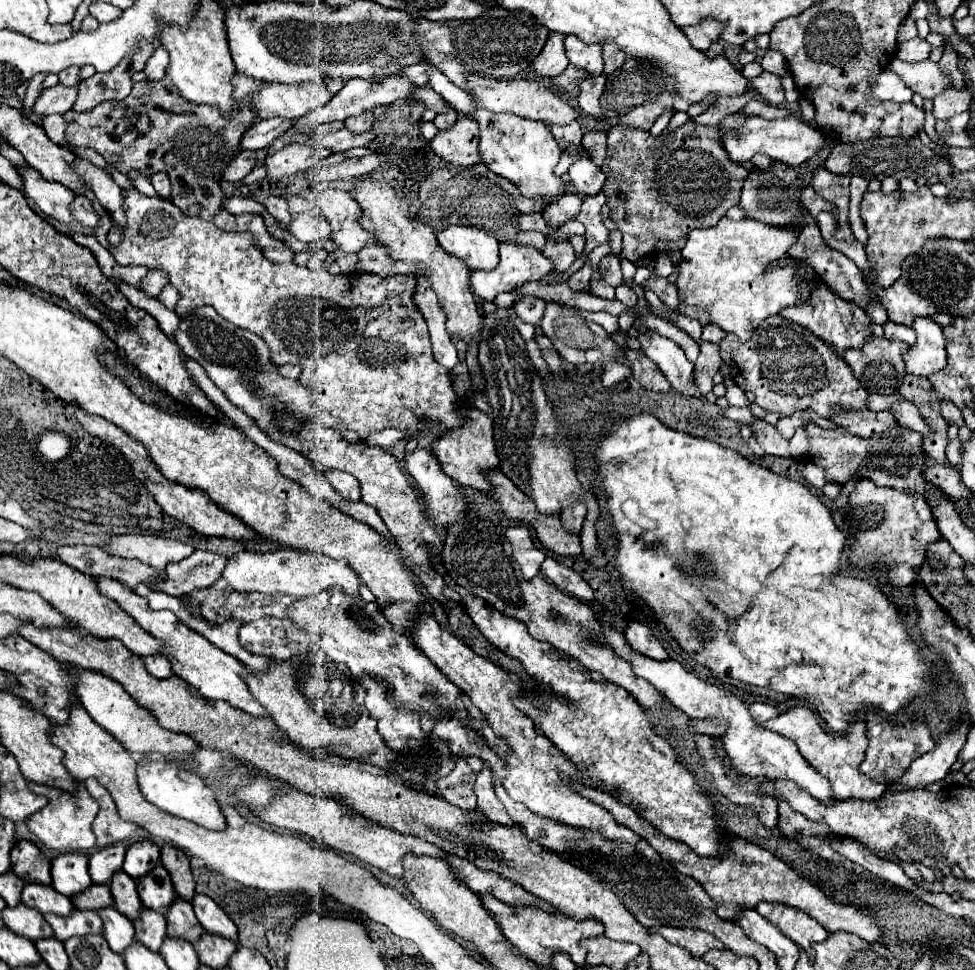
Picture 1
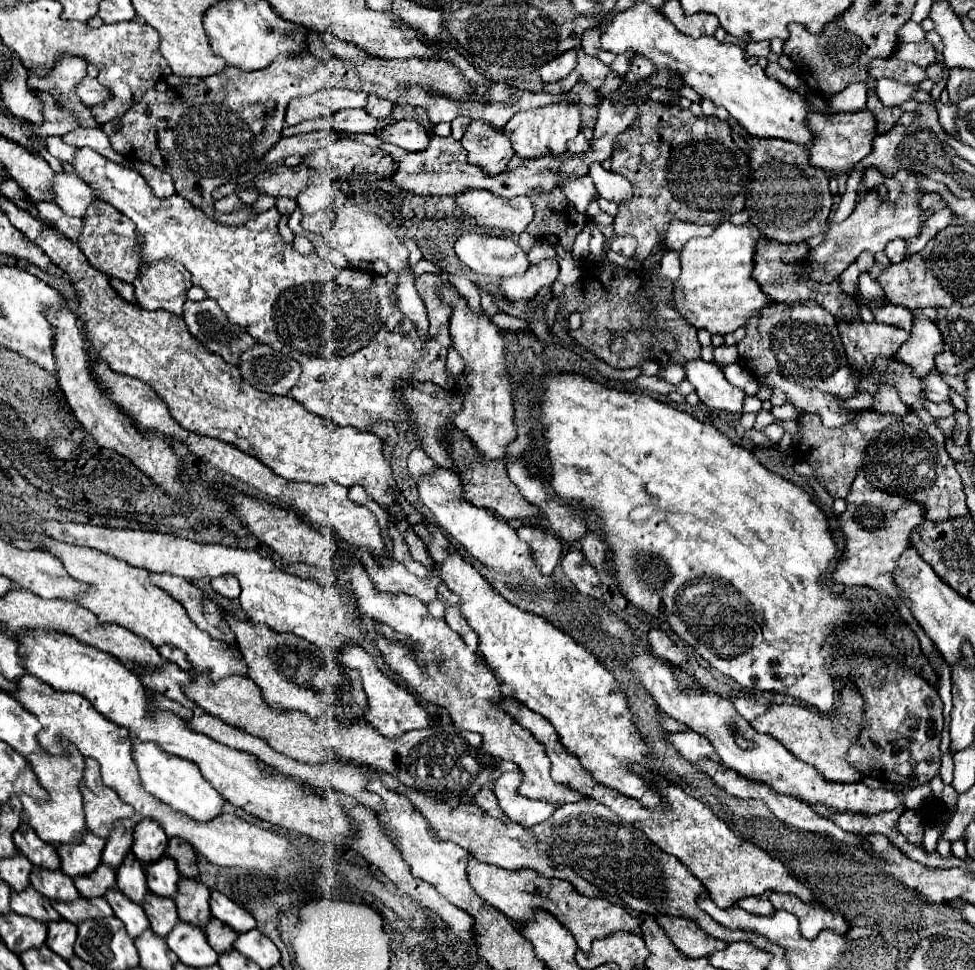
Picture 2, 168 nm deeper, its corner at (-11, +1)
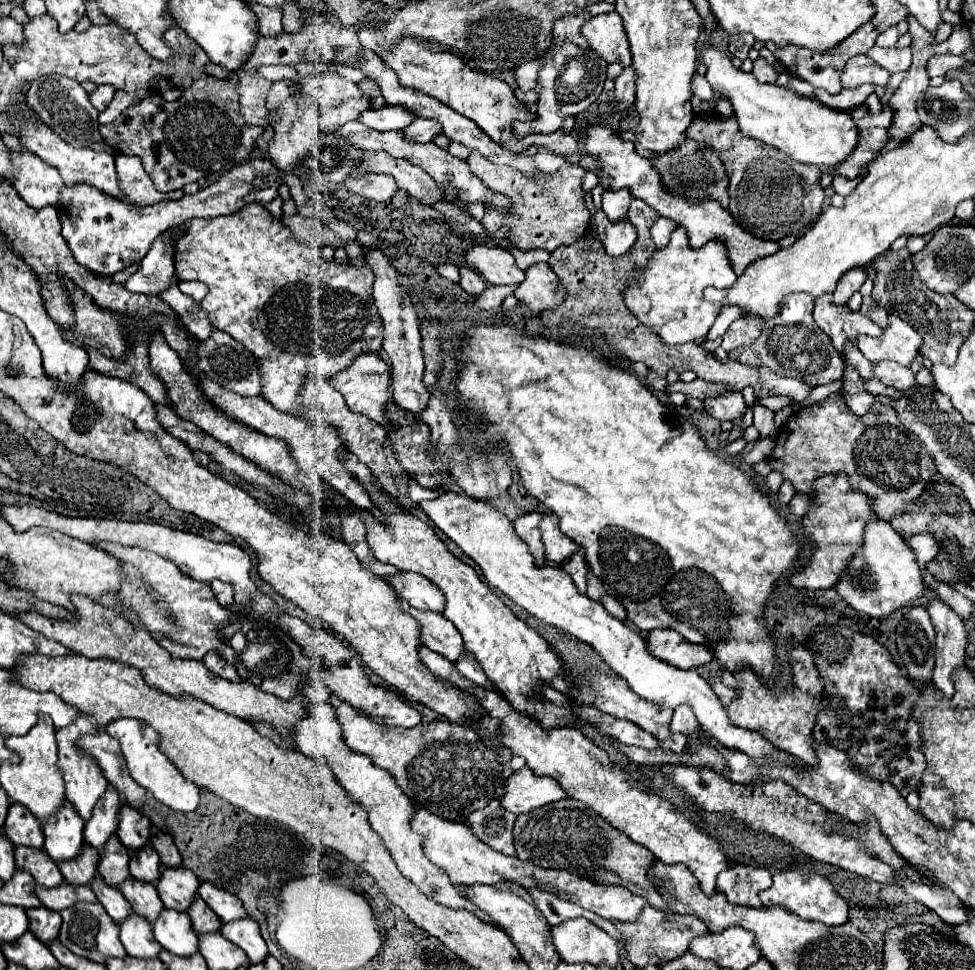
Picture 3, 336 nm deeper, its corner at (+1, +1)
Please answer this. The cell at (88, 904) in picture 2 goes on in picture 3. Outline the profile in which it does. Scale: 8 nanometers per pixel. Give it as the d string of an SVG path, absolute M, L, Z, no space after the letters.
M66 881L54 889L46 889L42 885L36 885L36 895L42 901L42 905L52 911L62 911L66 907L72 907L78 901L96 901L96 895L90 887L86 887L86 885L74 887Z

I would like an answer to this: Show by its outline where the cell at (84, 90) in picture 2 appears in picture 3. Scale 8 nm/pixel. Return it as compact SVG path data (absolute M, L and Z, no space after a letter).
M100 85L100 87L96 87L96 91L90 95L90 101L92 101L92 105L94 105L98 111L104 111L104 109L110 105L110 101L114 99L114 93L116 93L114 87L110 87L110 85Z

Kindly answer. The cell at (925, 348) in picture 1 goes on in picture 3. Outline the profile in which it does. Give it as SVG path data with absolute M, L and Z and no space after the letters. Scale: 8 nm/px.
M888 315L888 327L882 331L880 337L858 335L856 343L862 355L872 363L892 359L908 367L918 355L922 337L906 321L898 319L896 315Z

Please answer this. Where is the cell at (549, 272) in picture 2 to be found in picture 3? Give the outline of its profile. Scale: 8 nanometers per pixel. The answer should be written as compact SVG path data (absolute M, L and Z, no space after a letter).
M536 263L526 271L526 281L518 285L514 295L518 301L524 301L534 313L542 313L558 305L558 301L564 301L566 293L560 291L558 295L558 285L560 279L552 267L548 263Z

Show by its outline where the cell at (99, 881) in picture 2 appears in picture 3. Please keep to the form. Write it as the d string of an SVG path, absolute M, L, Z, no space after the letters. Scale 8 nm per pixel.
M82 843L82 855L78 855L78 859L58 863L58 867L60 867L60 871L68 883L88 885L96 875L98 859L100 859L98 851L94 847L90 847L88 843Z

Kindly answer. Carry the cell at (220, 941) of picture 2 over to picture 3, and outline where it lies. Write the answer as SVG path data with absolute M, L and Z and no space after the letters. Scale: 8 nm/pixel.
M196 895L194 897L194 903L188 911L190 919L192 919L192 925L198 933L214 933L214 931L220 931L220 919L218 915Z

